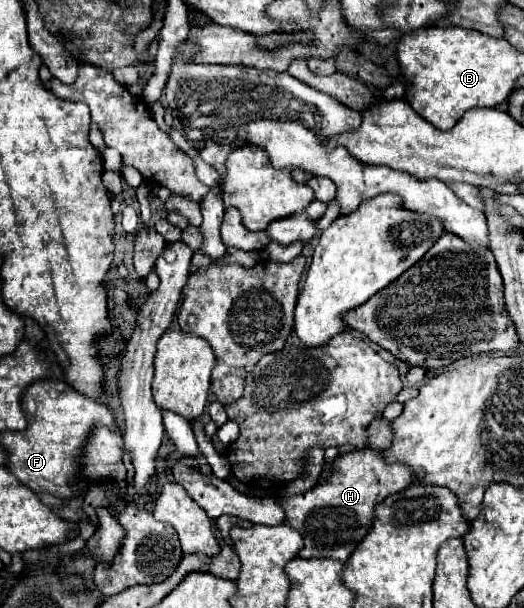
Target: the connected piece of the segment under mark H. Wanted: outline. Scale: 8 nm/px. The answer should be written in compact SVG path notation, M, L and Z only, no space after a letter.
M353 450L339 456L333 464L327 482L317 484L305 494L285 498L285 522L303 534L305 546L301 558L335 558L345 562L357 544L367 536L375 520L375 506L393 492L405 490L413 484L415 472L403 462L385 462L383 450Z

